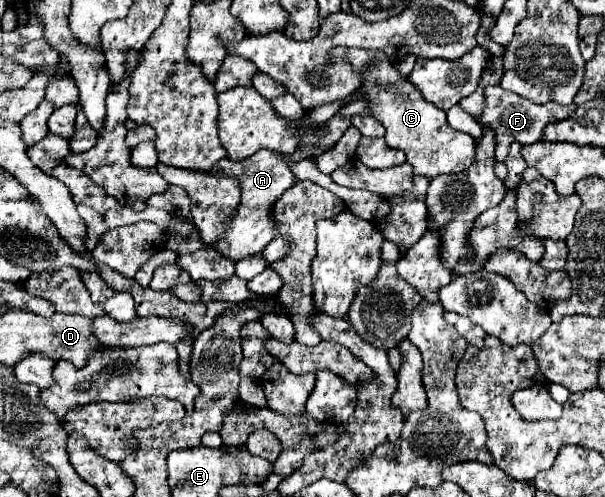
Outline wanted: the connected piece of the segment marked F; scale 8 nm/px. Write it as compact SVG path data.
M487 86L485 88L485 108L483 114L479 116L479 124L491 128L495 132L497 138L497 146L495 146L495 156L499 162L503 162L507 158L509 146L511 142L519 142L519 144L535 144L539 142L539 138L543 136L543 128L551 122L557 120L565 120L575 112L575 104L571 106L559 106L555 102L547 102L547 104L535 104L531 100L521 98L519 94L507 92L501 86Z

